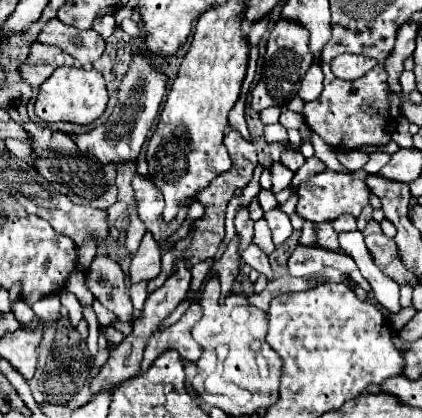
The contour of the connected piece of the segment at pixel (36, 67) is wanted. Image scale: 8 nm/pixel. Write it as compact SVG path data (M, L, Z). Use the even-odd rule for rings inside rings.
M35 41L31 45L27 61L19 65L19 75L31 87L39 87L61 65L75 65L75 59L53 45L45 45L45 43Z

